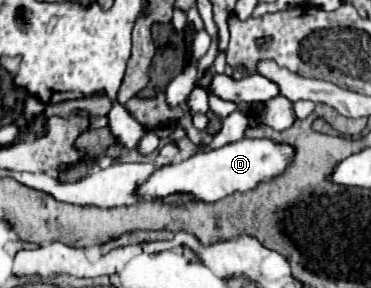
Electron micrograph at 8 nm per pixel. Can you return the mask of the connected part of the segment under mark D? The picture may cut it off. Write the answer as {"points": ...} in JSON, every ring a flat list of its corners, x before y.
{"points":[[240,139,210,153,196,153,186,161,170,163,156,169,142,185,136,187,136,193,142,201,156,201,170,195,192,195,198,201,214,203,224,199,226,195,248,191,260,181,268,181,280,175,288,167,292,155,292,147,284,143,274,143,270,139]]}

